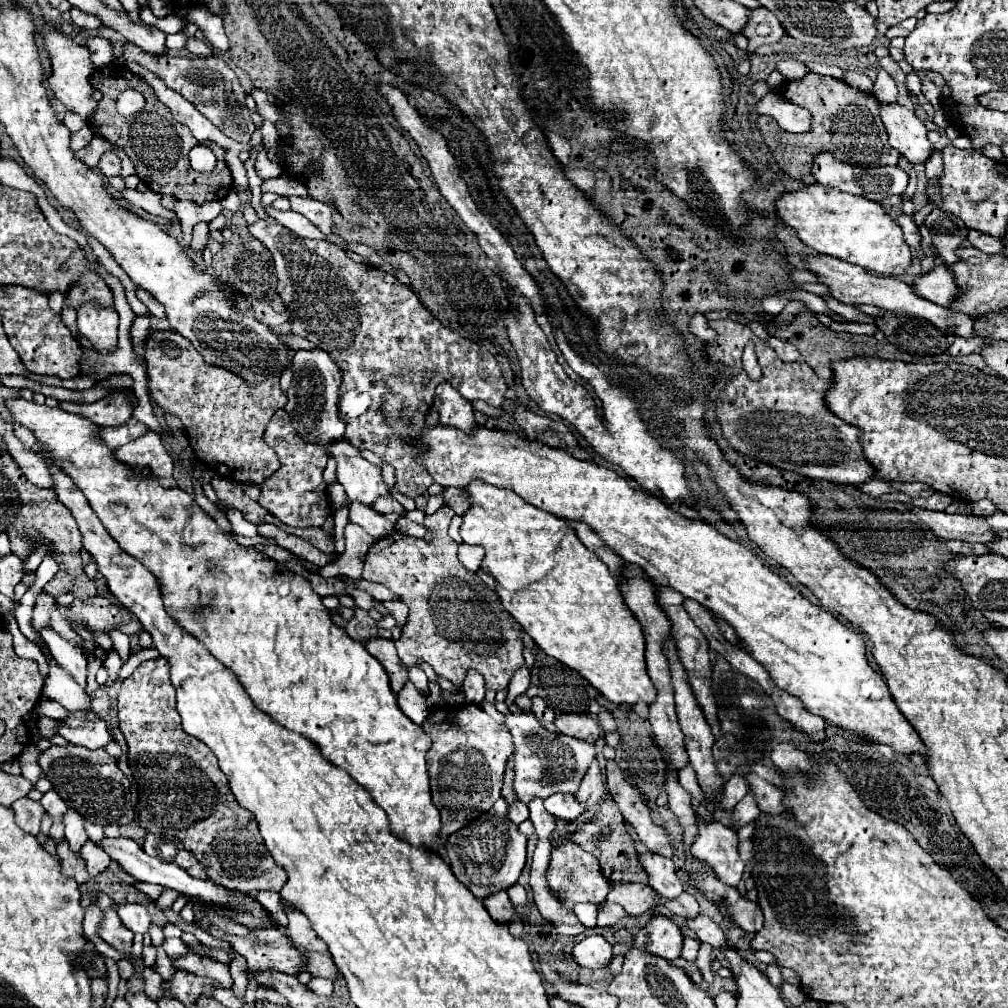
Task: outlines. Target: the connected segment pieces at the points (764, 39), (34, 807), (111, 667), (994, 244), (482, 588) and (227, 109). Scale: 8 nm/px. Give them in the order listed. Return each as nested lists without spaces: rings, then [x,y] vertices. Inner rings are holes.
[[[757,7],[749,11],[749,19],[743,29],[743,35],[749,39],[747,51],[755,53],[761,45],[777,43],[785,35],[785,29],[779,25],[777,17],[769,9]]]
[[[23,797],[13,805],[13,811],[15,811],[15,823],[23,831],[31,831],[35,835],[39,833],[39,823],[41,823],[41,817],[45,811],[39,801],[31,801],[31,799]]]
[[[111,650],[104,660],[104,666],[108,672],[108,680],[106,686],[110,686],[117,679],[117,674],[122,664],[118,664],[118,654],[115,650]]]
[[[969,231],[967,239],[969,239],[969,243],[971,243],[973,247],[977,247],[979,251],[985,251],[985,253],[1001,253],[1001,251],[1003,251],[1001,241],[995,239],[995,237],[989,237],[989,235],[985,235],[985,233]]]
[[[448,506],[426,515],[423,525],[432,533],[431,543],[397,531],[375,541],[367,553],[363,579],[383,583],[407,603],[411,623],[403,627],[403,635],[395,643],[399,659],[407,667],[417,667],[417,661],[423,659],[455,687],[463,683],[469,669],[475,669],[485,677],[487,689],[499,691],[525,665],[519,623],[503,609],[497,593],[457,559],[457,543],[447,535],[453,517]]]
[[[125,43],[123,45],[123,59],[125,61],[137,61],[139,65],[151,69],[159,79],[163,79],[173,91],[183,95],[189,103],[195,105],[195,109],[205,115],[213,125],[217,125],[227,137],[249,143],[251,135],[255,131],[255,125],[251,121],[251,113],[245,105],[245,91],[237,81],[237,75],[227,67],[227,63],[219,57],[151,57],[149,53],[143,53],[141,49],[135,49],[135,45]]]

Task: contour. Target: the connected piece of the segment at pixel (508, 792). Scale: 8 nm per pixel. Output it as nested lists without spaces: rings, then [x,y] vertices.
[[[507,766],[505,769],[501,795],[506,800],[508,806],[511,806],[514,800],[516,799],[516,795],[513,790],[513,777],[514,777],[513,769]]]

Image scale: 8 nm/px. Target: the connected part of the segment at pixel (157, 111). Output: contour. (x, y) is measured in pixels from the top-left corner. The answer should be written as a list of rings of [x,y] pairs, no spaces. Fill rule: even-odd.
[[[109,63],[107,67],[95,69],[95,73],[91,73],[91,85],[93,85],[93,89],[99,89],[105,93],[103,101],[99,101],[99,111],[95,111],[95,117],[91,119],[91,131],[95,135],[119,145],[119,149],[123,149],[129,155],[129,159],[133,161],[135,173],[145,185],[149,185],[151,189],[157,189],[157,191],[165,189],[165,195],[171,193],[179,201],[193,201],[197,205],[203,205],[207,201],[221,201],[231,191],[233,179],[231,179],[231,171],[223,159],[225,151],[211,141],[197,141],[191,135],[189,127],[185,127],[173,119],[171,111],[157,99],[153,89],[141,77],[131,73],[127,67]],[[127,89],[135,89],[145,97],[145,109],[133,117],[123,117],[115,109],[115,101],[117,101],[119,93],[127,91]],[[195,145],[205,145],[217,155],[217,165],[211,173],[197,173],[191,169],[189,151]]]

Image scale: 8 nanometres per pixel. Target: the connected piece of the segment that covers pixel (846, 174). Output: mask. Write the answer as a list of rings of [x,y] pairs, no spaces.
[[[819,153],[813,161],[813,177],[821,185],[829,185],[853,195],[861,195],[869,201],[881,201],[883,197],[889,195],[901,195],[907,189],[909,175],[901,167],[859,167],[859,165],[849,165],[839,159],[835,159],[831,153]]]

